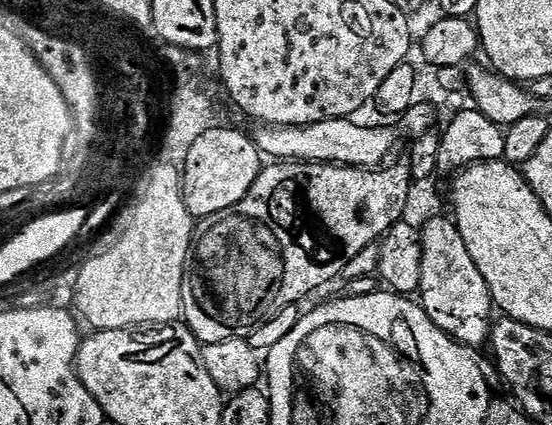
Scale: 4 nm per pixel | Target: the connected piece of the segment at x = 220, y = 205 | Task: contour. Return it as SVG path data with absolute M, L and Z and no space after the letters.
M226 124L214 126L192 145L181 172L182 199L191 218L201 220L240 204L240 200L248 196L252 184L256 184L262 169L264 155L249 133L233 130Z

